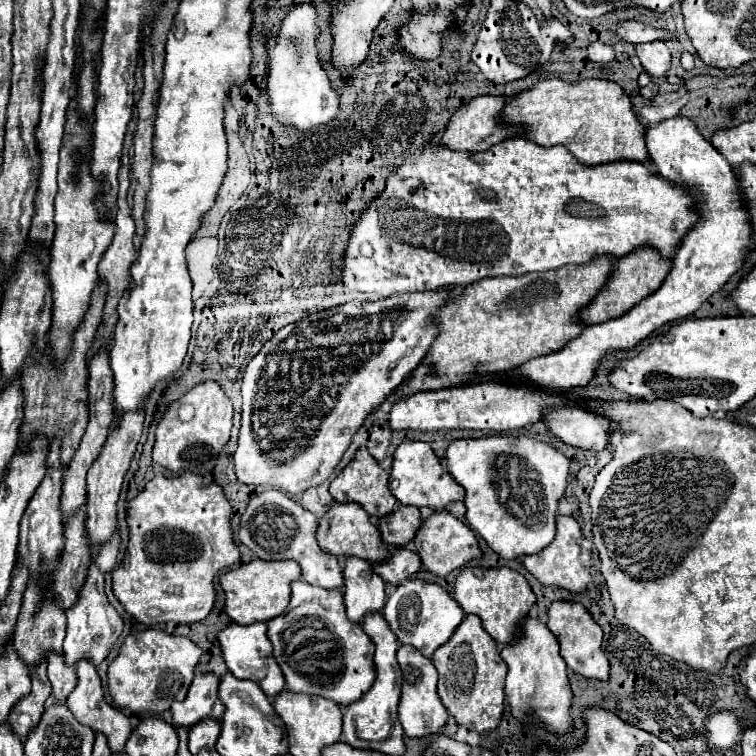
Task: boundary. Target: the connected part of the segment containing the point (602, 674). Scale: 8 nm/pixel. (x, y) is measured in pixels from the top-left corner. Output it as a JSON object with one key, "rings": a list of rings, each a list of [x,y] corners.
{"rings":[[[553,602],[549,606],[547,628],[557,638],[559,646],[561,646],[561,656],[573,672],[577,672],[585,678],[595,678],[595,680],[607,680],[609,678],[609,660],[605,658],[605,654],[601,650],[603,632],[597,626],[597,622],[591,618],[591,614],[585,610],[583,604]]]}

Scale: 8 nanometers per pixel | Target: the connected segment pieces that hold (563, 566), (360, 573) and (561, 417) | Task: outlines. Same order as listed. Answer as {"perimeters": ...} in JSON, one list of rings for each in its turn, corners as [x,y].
{"perimeters":[[[[559,516],[557,518],[557,538],[541,550],[541,554],[531,554],[523,560],[525,568],[545,586],[561,586],[569,592],[585,592],[585,588],[591,584],[591,552],[583,548],[583,532],[575,518],[571,516]]],[[[345,558],[345,606],[347,618],[355,624],[363,622],[365,614],[381,612],[385,606],[385,582],[373,572],[373,566],[359,558]]],[[[565,406],[563,410],[551,410],[545,424],[547,430],[565,444],[591,450],[603,450],[613,432],[613,422],[589,408]]]]}

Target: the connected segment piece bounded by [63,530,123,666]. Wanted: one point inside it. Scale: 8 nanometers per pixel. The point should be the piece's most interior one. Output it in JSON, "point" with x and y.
{"point":[93,625]}

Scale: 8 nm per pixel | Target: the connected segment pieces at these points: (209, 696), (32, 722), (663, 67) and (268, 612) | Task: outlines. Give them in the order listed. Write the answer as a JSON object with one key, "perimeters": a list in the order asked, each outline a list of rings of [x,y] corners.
{"perimeters":[[[[213,672],[207,674],[195,674],[193,686],[189,688],[189,694],[183,702],[175,702],[171,706],[173,712],[173,724],[177,726],[193,726],[205,716],[221,718],[225,712],[223,702],[217,696],[221,678]]],[[[41,660],[31,670],[31,684],[33,684],[31,692],[23,696],[21,702],[17,702],[9,712],[9,722],[21,740],[25,740],[29,730],[37,726],[37,720],[41,720],[41,714],[45,708],[45,700],[51,696],[51,686],[45,674],[45,666],[47,666],[45,660]]],[[[651,42],[651,44],[635,44],[637,56],[651,76],[663,76],[671,64],[671,50],[665,42]]],[[[253,560],[249,564],[243,564],[237,570],[231,570],[221,576],[221,588],[225,590],[227,596],[225,612],[233,622],[241,626],[277,618],[289,606],[291,582],[295,580],[301,580],[301,566],[291,560],[281,560],[281,562]]]]}

